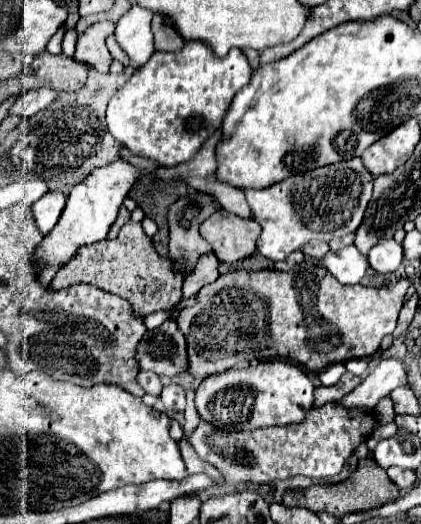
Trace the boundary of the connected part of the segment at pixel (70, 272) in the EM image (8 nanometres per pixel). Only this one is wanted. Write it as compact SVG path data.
M129 221L121 227L119 237L115 241L103 239L99 243L81 247L75 253L75 257L57 271L57 275L51 281L51 287L59 289L59 287L77 285L77 283L89 283L107 293L129 299L137 315L145 317L159 309L169 309L181 299L183 277L181 273L173 275L173 271L169 269L171 269L171 263L167 259L161 259L155 253L153 241L143 233L141 223Z

